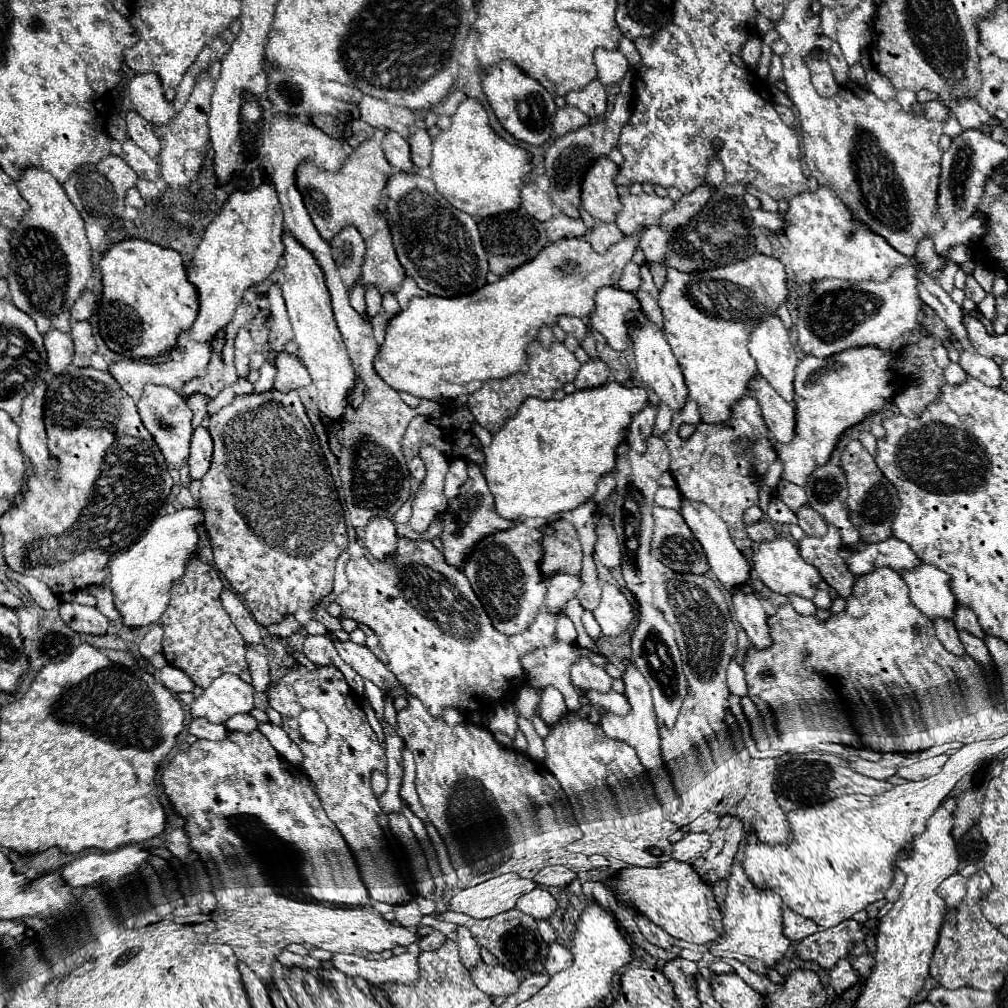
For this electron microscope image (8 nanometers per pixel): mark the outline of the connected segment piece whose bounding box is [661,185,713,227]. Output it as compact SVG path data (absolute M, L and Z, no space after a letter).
M699 185L695 191L685 193L675 205L673 209L669 209L663 217L661 217L661 225L669 225L669 227L679 227L685 225L697 211L701 211L709 199L711 199L713 189L709 185Z

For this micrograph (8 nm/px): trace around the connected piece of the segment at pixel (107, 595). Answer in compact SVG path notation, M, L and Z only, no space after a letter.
M93 585L93 587L89 587L89 591L95 595L95 599L97 599L97 609L107 617L107 619L111 619L111 621L117 621L121 615L119 615L119 611L117 611L117 607L113 605L113 595L111 595L111 591L107 589L107 587L103 587L103 585Z

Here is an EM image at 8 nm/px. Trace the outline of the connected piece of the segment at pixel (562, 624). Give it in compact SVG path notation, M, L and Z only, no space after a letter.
M559 615L557 625L555 625L555 637L561 643L575 643L577 631L575 631L575 627L567 615Z

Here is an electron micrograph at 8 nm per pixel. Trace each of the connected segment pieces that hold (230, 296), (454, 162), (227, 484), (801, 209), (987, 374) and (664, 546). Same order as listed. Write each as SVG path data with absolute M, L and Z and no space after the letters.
M261 185L249 191L237 189L215 221L205 229L201 243L195 249L193 265L187 269L187 279L197 287L199 313L195 325L183 331L175 343L175 349L183 349L189 339L209 343L217 331L233 319L235 307L241 303L243 293L249 287L263 283L279 265L283 257L283 219L277 193L273 185Z
M475 99L461 101L451 119L451 127L441 131L433 141L433 159L429 169L437 191L455 209L473 217L487 217L519 207L521 185L531 171L529 153L519 145L507 143L493 131L483 105Z
M277 389L265 391L265 393L251 393L251 395L239 395L235 397L227 407L223 407L219 413L209 417L209 433L213 437L213 461L207 475L201 479L201 499L199 509L203 509L203 525L209 533L211 549L215 555L215 567L225 575L225 579L231 583L231 587L245 599L251 615L255 621L263 627L269 627L273 623L279 623L285 615L295 613L297 609L313 609L319 605L331 591L333 591L333 573L335 573L335 561L347 547L347 519L343 513L341 503L333 495L333 489L329 485L329 467L323 457L323 449L319 445L319 437L315 433L315 427L311 425L305 405L301 403L297 391L281 393Z
M827 187L799 193L789 201L789 211L785 213L785 237L791 245L785 265L799 285L825 277L839 279L839 269L849 281L885 281L895 267L909 263L909 259L895 251L883 237L855 221L841 199Z
M963 351L961 359L959 359L959 365L963 367L963 371L969 377L975 377L975 379L983 381L985 385L999 385L999 381L1001 381L999 365L993 359L983 357L975 351Z
M653 507L655 533L651 539L653 555L673 571L703 575L709 563L701 543L693 537L679 511Z

